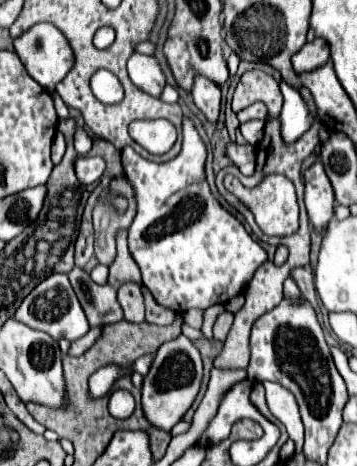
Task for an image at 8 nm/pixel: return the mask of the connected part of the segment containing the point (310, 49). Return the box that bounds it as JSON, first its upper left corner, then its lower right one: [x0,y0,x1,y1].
[293,38,329,72]

